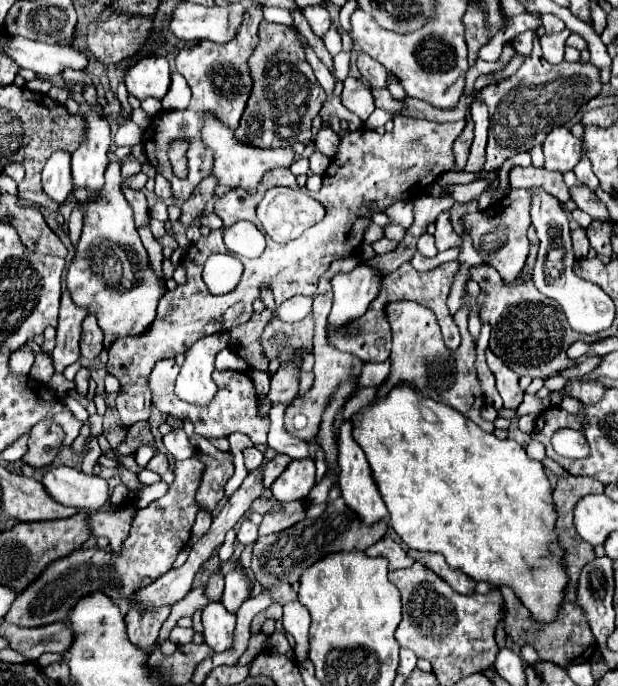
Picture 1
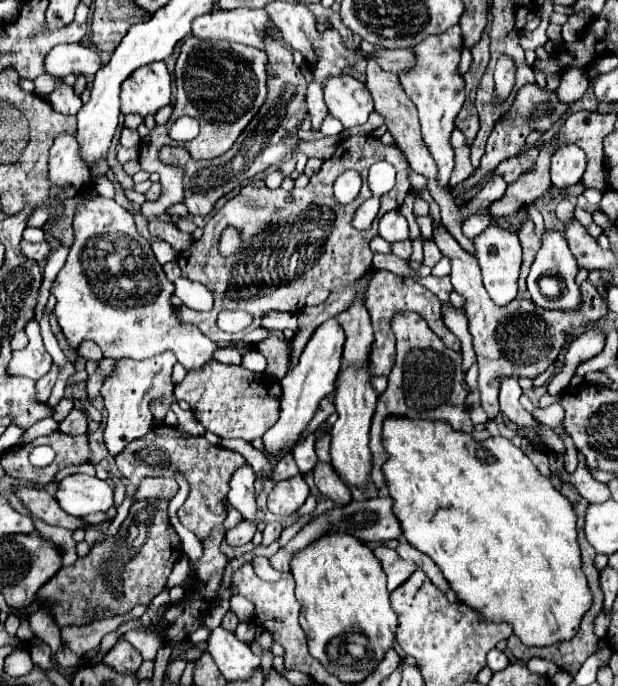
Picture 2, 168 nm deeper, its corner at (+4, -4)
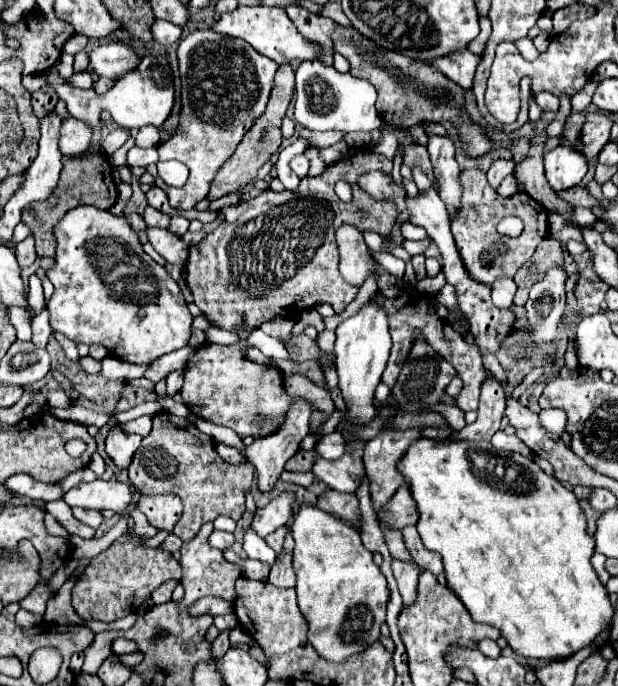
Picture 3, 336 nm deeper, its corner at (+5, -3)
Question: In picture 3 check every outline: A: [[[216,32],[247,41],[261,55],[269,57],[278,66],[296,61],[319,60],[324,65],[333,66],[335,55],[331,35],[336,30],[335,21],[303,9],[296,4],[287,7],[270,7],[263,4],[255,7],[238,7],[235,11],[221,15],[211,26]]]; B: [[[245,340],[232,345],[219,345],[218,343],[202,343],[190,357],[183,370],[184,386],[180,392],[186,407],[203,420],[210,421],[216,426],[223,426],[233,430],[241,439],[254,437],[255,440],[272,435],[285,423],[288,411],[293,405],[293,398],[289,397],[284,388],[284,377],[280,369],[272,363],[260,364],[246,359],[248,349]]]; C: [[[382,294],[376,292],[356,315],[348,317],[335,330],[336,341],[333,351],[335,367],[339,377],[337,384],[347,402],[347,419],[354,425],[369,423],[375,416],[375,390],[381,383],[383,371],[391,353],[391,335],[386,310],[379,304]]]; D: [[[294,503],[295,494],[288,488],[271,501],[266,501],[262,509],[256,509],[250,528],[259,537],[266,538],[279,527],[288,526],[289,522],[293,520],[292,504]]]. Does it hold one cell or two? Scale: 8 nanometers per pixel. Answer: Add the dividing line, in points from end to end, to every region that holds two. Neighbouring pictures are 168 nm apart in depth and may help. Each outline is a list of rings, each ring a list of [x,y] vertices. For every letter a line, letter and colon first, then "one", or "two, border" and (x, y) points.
A: two, border (285, 8), (287, 16), (297, 30), (321, 47), (322, 54), (319, 59)
B: one
C: one
D: one

